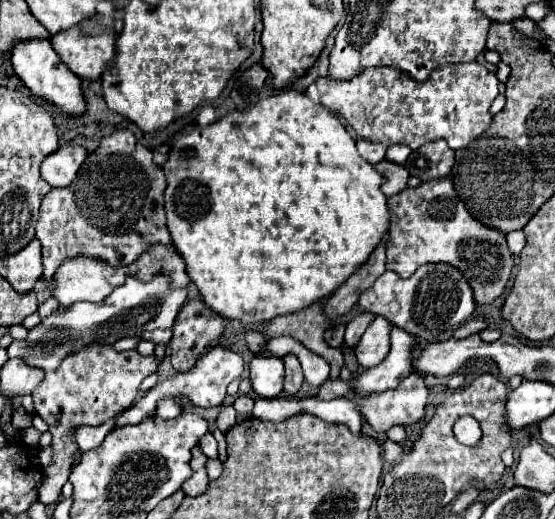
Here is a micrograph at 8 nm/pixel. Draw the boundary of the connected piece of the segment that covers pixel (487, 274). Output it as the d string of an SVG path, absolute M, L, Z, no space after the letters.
M440 178L440 182L430 180L430 182L422 182L416 188L406 188L406 190L402 190L402 194L388 198L388 210L392 212L390 240L386 244L386 258L388 258L386 268L388 270L400 274L402 278L408 278L422 264L450 262L452 266L462 270L462 276L470 282L470 286L474 290L474 298L478 304L488 304L504 292L506 284L512 278L512 268L514 268L514 258L508 252L506 238L498 230L482 226L480 222L476 222L470 216L470 212L466 210L466 206L462 204L462 200L458 198L458 194L454 190L452 178Z

